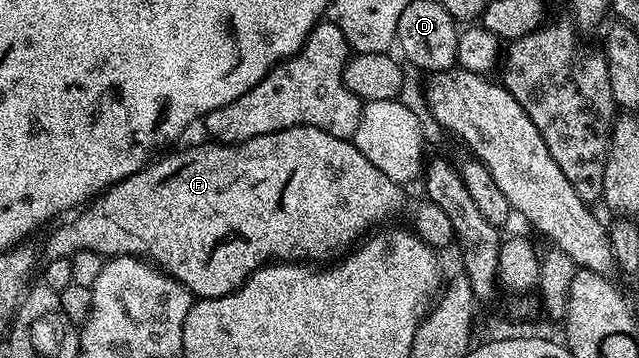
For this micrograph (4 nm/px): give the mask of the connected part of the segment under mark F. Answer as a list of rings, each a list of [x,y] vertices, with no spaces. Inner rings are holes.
[[[293,126],[280,132],[256,136],[252,140],[233,144],[211,141],[209,145],[190,146],[187,150],[176,151],[175,154],[163,153],[162,159],[159,157],[157,160],[151,161],[150,165],[140,172],[136,172],[132,176],[114,183],[110,189],[102,191],[85,209],[78,212],[83,212],[83,214],[75,213],[73,215],[75,218],[71,222],[66,222],[51,232],[50,239],[46,242],[45,257],[49,260],[69,259],[76,252],[91,250],[107,259],[119,258],[120,256],[141,258],[157,266],[164,273],[173,276],[180,284],[184,284],[184,288],[188,288],[195,299],[219,298],[225,294],[230,294],[233,290],[240,289],[260,267],[267,265],[271,260],[299,264],[325,263],[327,260],[349,251],[363,235],[373,231],[379,224],[385,223],[382,222],[385,218],[390,218],[402,210],[403,187],[388,176],[384,176],[384,172],[380,172],[380,168],[376,168],[376,164],[372,164],[372,160],[368,160],[368,156],[364,156],[364,152],[360,152],[360,148],[356,148],[351,139],[337,138],[320,128]]]

